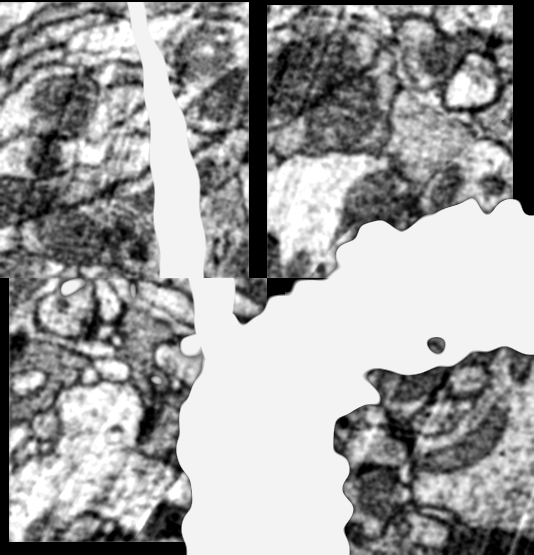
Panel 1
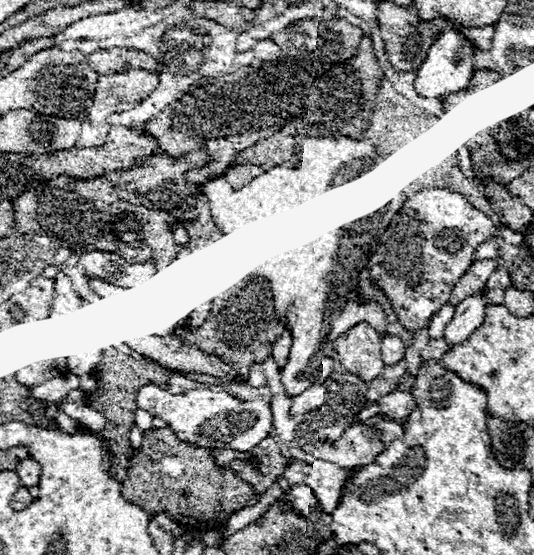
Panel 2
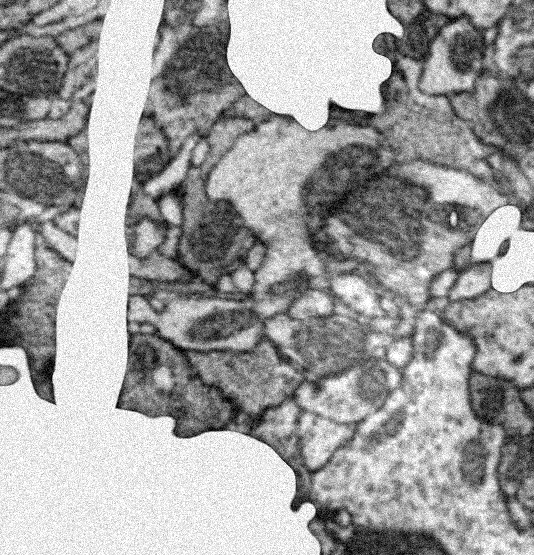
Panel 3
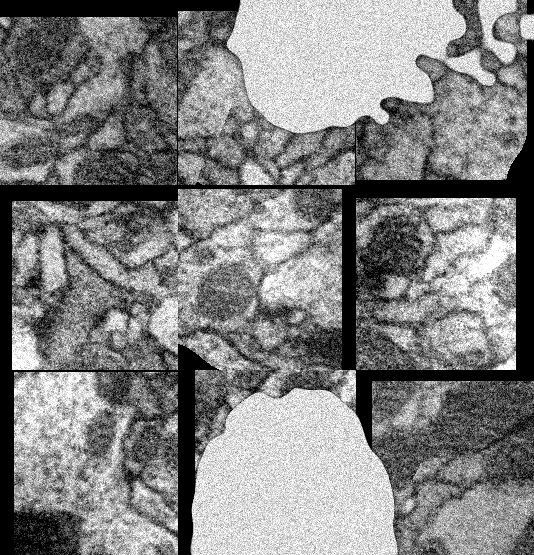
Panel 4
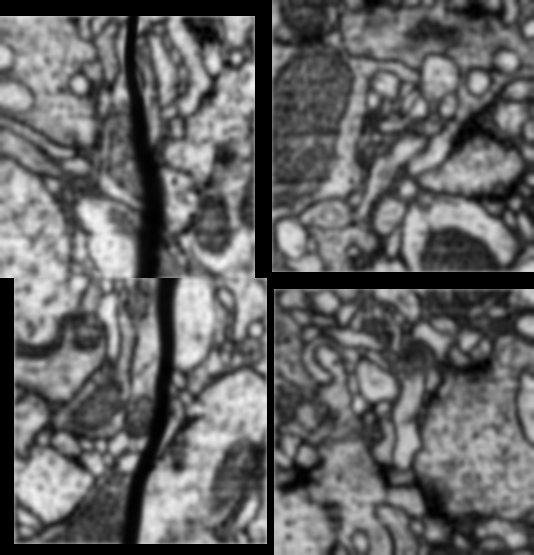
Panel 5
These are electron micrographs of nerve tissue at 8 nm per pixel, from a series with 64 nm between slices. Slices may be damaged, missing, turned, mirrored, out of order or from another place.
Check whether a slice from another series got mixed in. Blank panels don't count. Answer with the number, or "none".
5

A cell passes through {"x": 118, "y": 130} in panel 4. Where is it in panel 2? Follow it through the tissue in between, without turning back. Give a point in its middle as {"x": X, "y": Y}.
{"x": 315, "y": 396}

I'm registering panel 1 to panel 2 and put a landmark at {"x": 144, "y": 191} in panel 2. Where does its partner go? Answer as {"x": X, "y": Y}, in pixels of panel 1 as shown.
{"x": 139, "y": 194}

